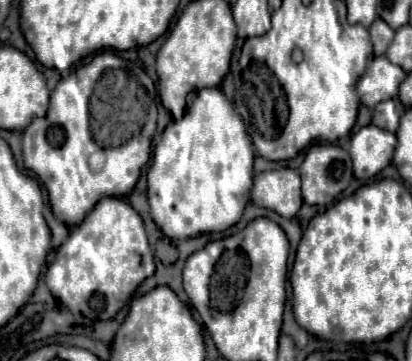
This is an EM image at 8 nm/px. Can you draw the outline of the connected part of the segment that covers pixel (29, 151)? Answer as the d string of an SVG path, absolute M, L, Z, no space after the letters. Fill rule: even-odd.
M98 53L86 65L78 67L70 77L62 79L50 95L50 109L46 117L34 119L28 129L24 131L22 151L24 151L24 165L32 169L44 187L48 189L52 213L66 225L82 223L82 217L98 203L102 195L110 197L126 197L138 177L142 167L150 159L150 141L154 133L154 123L148 123L144 131L132 137L128 143L120 145L118 149L102 149L94 145L90 135L90 111L88 99L92 89L106 67L126 67L126 60L114 53ZM96 155L96 163L94 163Z

